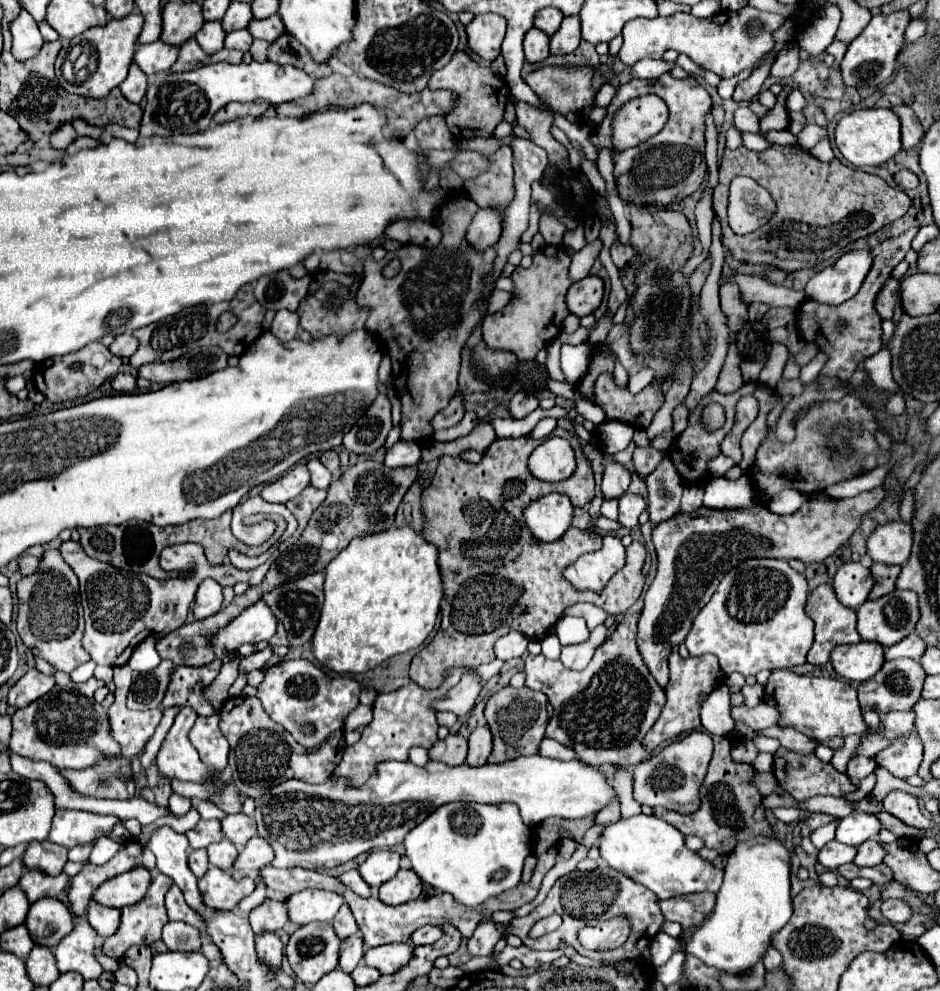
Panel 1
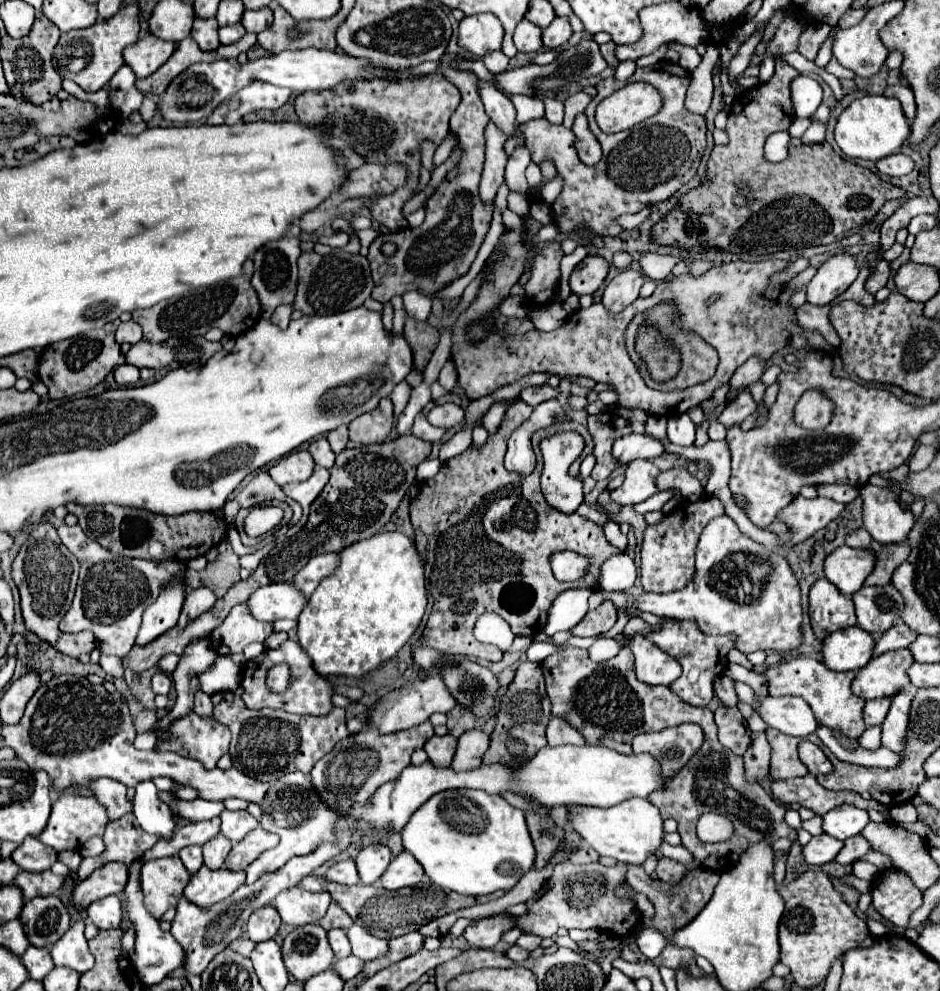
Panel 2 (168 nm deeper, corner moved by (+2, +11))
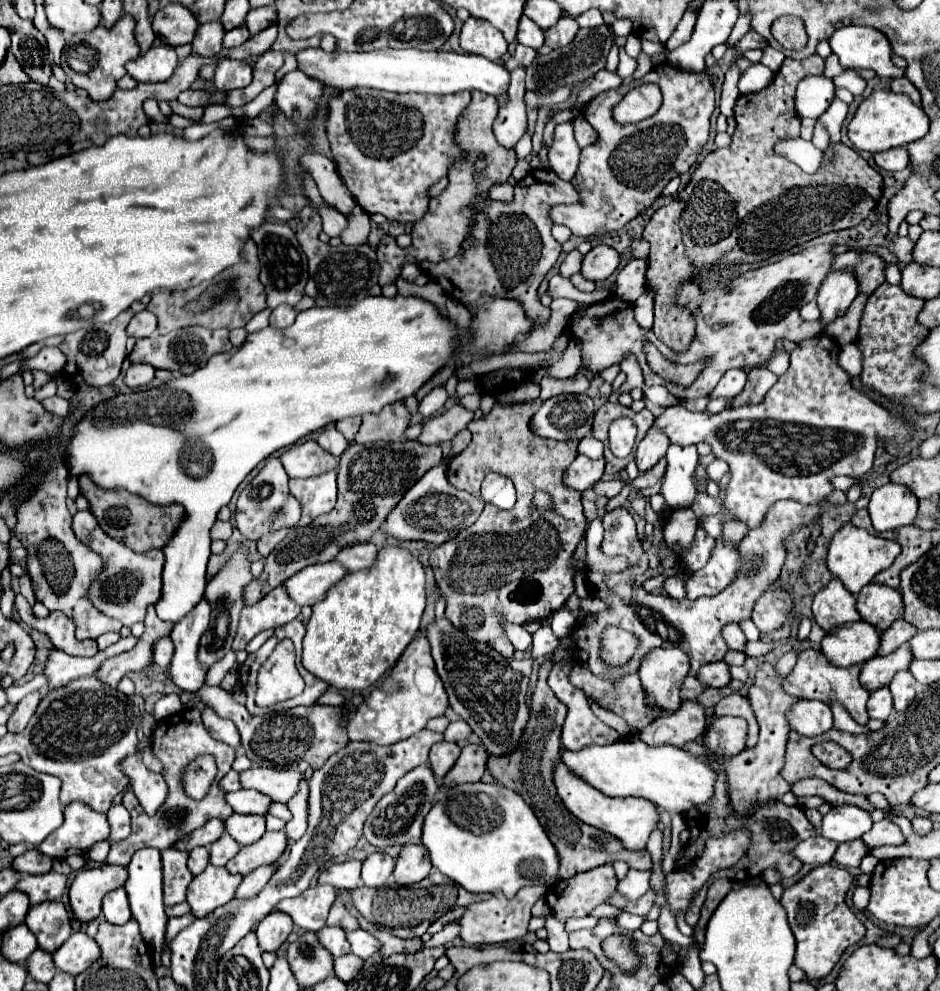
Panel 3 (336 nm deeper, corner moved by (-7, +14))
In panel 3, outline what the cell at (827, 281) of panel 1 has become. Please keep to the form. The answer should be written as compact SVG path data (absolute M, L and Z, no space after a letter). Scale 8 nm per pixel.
M831 271L827 275L817 293L817 305L821 309L819 321L823 325L823 331L833 319L845 315L845 311L849 309L849 305L857 295L859 295L859 285L849 271Z

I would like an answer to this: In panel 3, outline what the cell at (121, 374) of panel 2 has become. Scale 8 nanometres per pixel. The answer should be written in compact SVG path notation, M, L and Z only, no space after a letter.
M131 365L125 375L125 383L129 387L143 387L151 383L153 377L155 377L155 369L151 365Z

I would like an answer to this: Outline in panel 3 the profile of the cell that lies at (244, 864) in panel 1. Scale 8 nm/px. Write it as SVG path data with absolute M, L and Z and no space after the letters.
M267 831L257 843L241 847L241 851L225 867L229 873L247 875L257 867L275 863L283 855L285 847L287 847L287 837L283 831L273 831L273 833Z

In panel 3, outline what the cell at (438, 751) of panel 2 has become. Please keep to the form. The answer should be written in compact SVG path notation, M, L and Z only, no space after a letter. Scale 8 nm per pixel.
M441 741L437 745L431 747L431 753L429 753L429 767L435 775L437 781L441 781L449 769L455 765L457 757L461 753L461 747L457 743L447 743L447 741Z

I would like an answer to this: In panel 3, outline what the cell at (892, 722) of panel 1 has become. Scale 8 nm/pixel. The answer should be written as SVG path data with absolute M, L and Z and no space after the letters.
M887 687L871 693L871 697L867 701L867 711L869 711L869 717L887 721L887 717L893 713L893 699L891 699L891 693Z

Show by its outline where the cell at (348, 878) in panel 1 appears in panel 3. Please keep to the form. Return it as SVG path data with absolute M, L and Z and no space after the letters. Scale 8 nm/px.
M359 861L333 863L319 875L319 883L333 885L339 891L349 891L349 889L357 889L359 879L361 879L359 873L361 873Z

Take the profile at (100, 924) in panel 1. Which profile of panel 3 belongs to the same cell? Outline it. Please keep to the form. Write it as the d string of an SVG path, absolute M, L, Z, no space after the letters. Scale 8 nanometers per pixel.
M113 889L103 899L103 917L113 925L125 925L131 919L131 909L125 889Z

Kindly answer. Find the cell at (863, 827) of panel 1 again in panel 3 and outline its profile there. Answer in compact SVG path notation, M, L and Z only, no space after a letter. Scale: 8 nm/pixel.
M855 805L831 807L831 811L823 817L821 835L835 843L845 843L859 839L863 833L871 829L873 821L867 811Z

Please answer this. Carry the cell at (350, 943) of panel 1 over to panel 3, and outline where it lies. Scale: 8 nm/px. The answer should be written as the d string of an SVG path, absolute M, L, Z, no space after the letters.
M323 927L321 931L317 931L317 939L321 941L321 945L325 945L325 949L327 949L333 957L339 957L339 955L349 953L349 941L347 941L343 929Z

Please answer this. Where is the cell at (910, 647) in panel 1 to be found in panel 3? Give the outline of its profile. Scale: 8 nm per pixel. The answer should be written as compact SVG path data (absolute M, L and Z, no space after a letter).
M897 619L887 631L883 631L881 645L879 645L879 655L893 653L899 645L907 643L915 633L917 633L917 629L913 625L909 625L905 619Z

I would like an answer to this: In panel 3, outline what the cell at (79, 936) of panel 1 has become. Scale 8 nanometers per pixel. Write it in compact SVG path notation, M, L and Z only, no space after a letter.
M79 931L73 933L65 941L65 945L61 945L61 949L53 953L53 961L59 971L69 975L79 975L99 959L99 953L101 953L99 945L87 933Z

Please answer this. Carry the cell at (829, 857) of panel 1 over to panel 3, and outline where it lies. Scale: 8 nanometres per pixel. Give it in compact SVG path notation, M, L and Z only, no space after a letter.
M815 835L815 837L809 837L805 841L801 841L799 845L795 845L791 849L791 853L801 861L801 863L807 863L807 865L825 865L825 863L831 863L831 857L837 849L837 843L833 841L827 841L825 837L821 835Z

